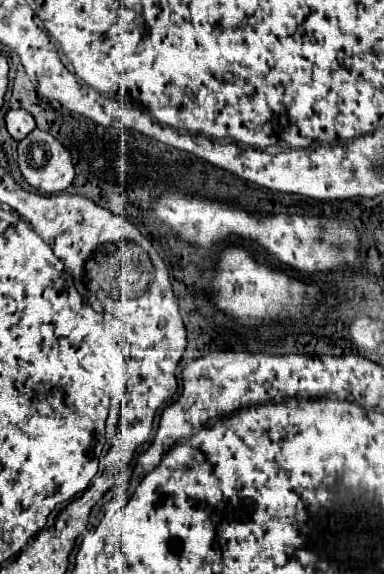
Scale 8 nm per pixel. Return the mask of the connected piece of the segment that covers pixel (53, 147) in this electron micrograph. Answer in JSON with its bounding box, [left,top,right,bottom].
[18,128,74,194]

